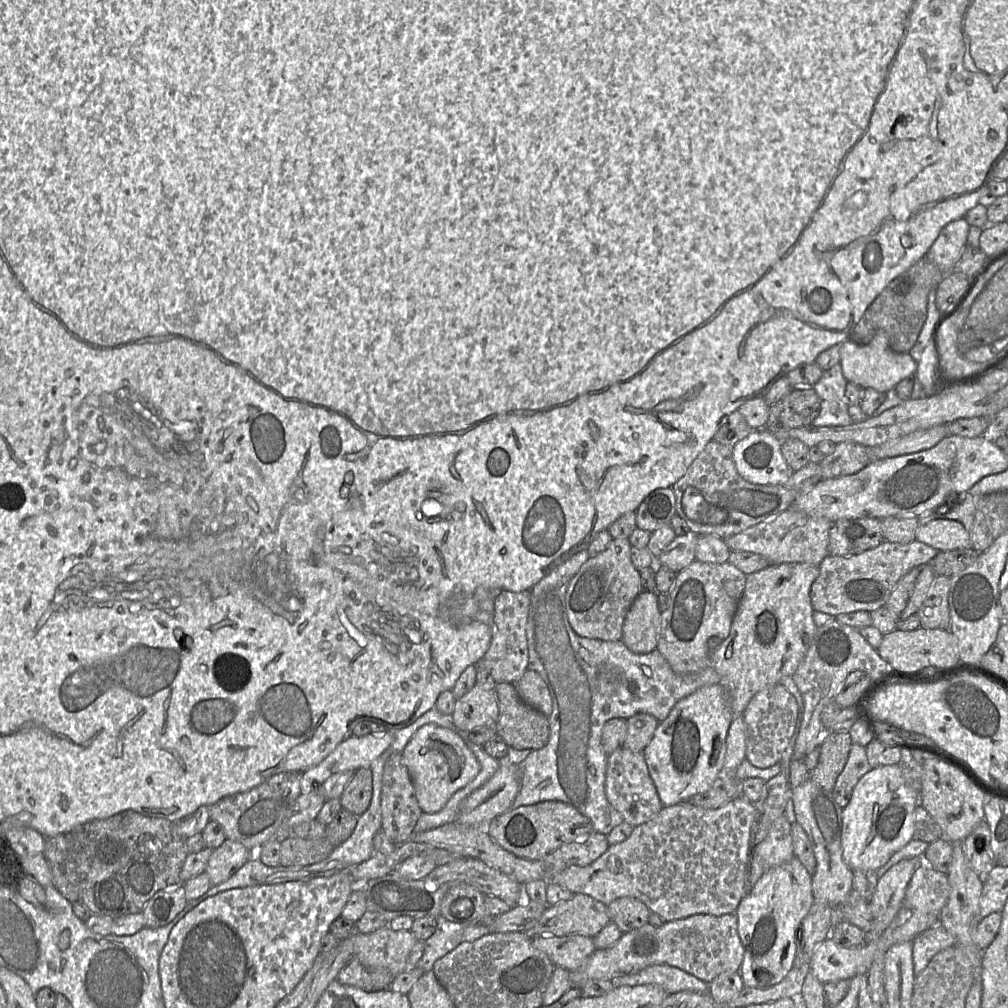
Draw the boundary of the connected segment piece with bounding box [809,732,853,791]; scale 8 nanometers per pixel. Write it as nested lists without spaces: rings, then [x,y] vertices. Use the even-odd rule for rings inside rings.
[[[830,732],[820,744],[819,762],[810,771],[809,778],[823,789],[832,791],[848,760],[852,744],[848,732]]]

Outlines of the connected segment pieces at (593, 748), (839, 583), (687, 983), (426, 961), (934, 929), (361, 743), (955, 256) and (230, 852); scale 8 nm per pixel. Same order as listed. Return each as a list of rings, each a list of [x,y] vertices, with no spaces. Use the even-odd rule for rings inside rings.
[[[586,550],[573,555],[572,557],[562,562],[561,564],[551,568],[545,574],[545,576],[530,590],[530,607],[529,607],[529,613],[528,613],[528,618],[526,623],[526,636],[527,636],[527,644],[528,644],[528,652],[529,652],[528,669],[538,672],[543,678],[543,680],[545,681],[545,683],[547,684],[551,698],[552,698],[553,710],[548,717],[549,729],[550,729],[550,736],[549,736],[548,743],[541,749],[531,751],[529,755],[521,763],[518,764],[518,769],[520,771],[521,787],[520,787],[520,791],[518,795],[516,796],[514,800],[513,807],[533,805],[533,804],[544,802],[544,801],[564,802],[575,807],[581,814],[588,817],[592,822],[593,829],[595,832],[599,832],[608,836],[614,827],[618,826],[624,821],[624,818],[610,804],[605,792],[608,755],[602,747],[601,737],[602,737],[602,730],[606,722],[613,718],[628,719],[634,716],[635,714],[640,714],[640,713],[650,714],[654,716],[655,718],[657,718],[657,720],[663,721],[665,718],[667,718],[671,709],[674,707],[674,705],[678,701],[694,693],[696,690],[698,690],[701,687],[721,683],[721,679],[720,679],[720,676],[717,674],[717,672],[713,668],[706,668],[702,671],[691,673],[691,674],[683,674],[683,675],[677,674],[672,670],[672,668],[670,667],[670,665],[668,664],[668,662],[666,661],[666,659],[663,657],[663,655],[660,653],[658,649],[655,649],[652,652],[647,654],[635,654],[628,649],[628,647],[622,642],[622,640],[603,641],[599,639],[585,638],[575,633],[567,619],[567,614],[565,609],[565,594],[566,594],[566,590],[570,580],[573,578],[573,576],[579,571],[581,566],[590,557],[591,556]],[[604,663],[612,664],[621,669],[620,686],[618,687],[617,691],[614,694],[603,694],[600,691],[599,680],[597,678],[597,668],[599,665]]]
[[[884,540],[877,547],[852,556],[828,555],[820,564],[820,574],[810,590],[815,611],[833,616],[867,611],[873,612],[886,605],[897,582],[912,568],[928,564],[939,551],[927,544],[913,540],[899,544]]]
[[[659,964],[648,966],[638,972],[614,976],[610,980],[615,987],[653,984],[662,988],[667,995],[681,991],[694,993],[709,992],[709,983],[676,967]]]
[[[443,916],[436,917],[436,930],[425,940],[424,951],[416,968],[424,972],[433,970],[434,963],[454,950],[462,942],[462,934],[466,924],[455,923]]]
[[[938,923],[917,935],[912,941],[915,976],[926,968],[934,955],[954,944],[954,937],[945,930],[941,923]]]
[[[372,733],[363,737],[348,736],[321,763],[301,774],[301,793],[318,789],[333,774],[370,769],[374,760],[391,750],[393,742],[388,733],[382,737]]]
[[[964,219],[948,223],[928,250],[925,258],[933,262],[944,274],[953,270],[960,261],[970,224]]]
[[[226,839],[213,850],[206,869],[211,885],[218,885],[234,875],[253,855],[239,842]]]

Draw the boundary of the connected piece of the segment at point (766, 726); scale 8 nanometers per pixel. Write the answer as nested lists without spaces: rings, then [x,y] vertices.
[[[781,684],[770,686],[754,695],[743,713],[743,718],[745,720],[746,758],[755,767],[764,769],[780,763],[794,734],[797,715],[798,705],[795,697]]]

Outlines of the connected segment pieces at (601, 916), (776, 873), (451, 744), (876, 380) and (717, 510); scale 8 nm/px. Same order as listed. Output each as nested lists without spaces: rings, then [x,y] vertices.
[[[586,894],[547,905],[538,922],[524,933],[529,937],[581,934],[594,938],[609,922],[607,906]]]
[[[797,856],[789,862],[765,870],[736,910],[738,933],[744,948],[740,974],[744,986],[766,988],[780,983],[794,966],[797,932],[815,902],[812,875]]]
[[[436,724],[420,727],[407,743],[402,755],[418,804],[425,813],[442,810],[451,796],[471,782],[481,770],[477,758],[465,741],[454,731]]]
[[[877,333],[865,345],[848,339],[840,344],[839,352],[839,364],[844,377],[848,382],[854,383],[862,389],[870,388],[885,393],[894,388],[901,380],[916,374],[917,371],[917,363],[909,353],[894,352],[890,349],[884,333]]]
[[[711,440],[671,488],[675,495],[676,514],[685,520],[690,531],[698,535],[712,534],[726,539],[777,517],[791,508],[798,495],[809,491],[821,480],[820,464],[809,462],[793,472],[785,485],[753,484],[738,473],[732,447]]]

